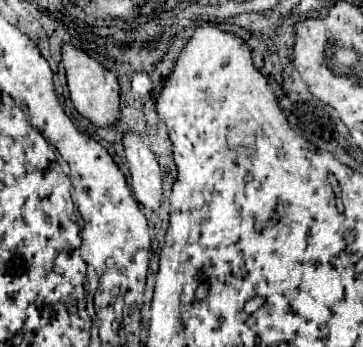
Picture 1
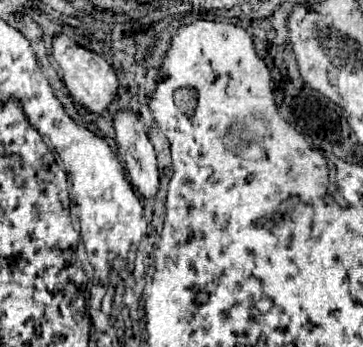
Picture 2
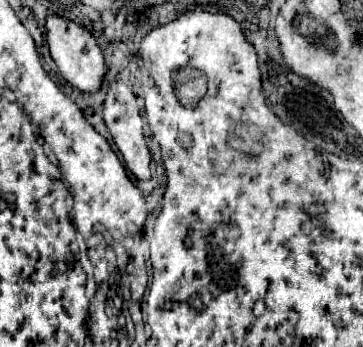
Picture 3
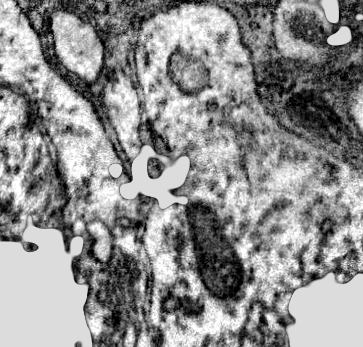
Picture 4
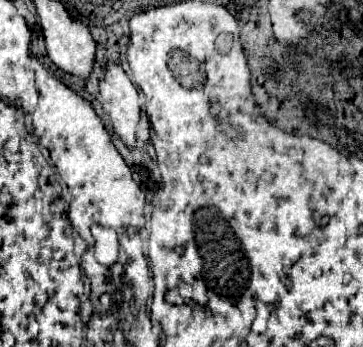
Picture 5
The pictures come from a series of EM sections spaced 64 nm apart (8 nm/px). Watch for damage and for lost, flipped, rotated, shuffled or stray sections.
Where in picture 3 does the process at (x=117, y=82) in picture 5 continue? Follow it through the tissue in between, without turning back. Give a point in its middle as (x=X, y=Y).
(x=122, y=116)

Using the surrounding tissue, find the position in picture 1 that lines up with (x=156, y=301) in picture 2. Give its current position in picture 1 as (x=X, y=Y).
(x=156, y=298)

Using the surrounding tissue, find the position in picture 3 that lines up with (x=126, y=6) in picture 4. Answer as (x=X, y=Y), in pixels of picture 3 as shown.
(x=122, y=9)

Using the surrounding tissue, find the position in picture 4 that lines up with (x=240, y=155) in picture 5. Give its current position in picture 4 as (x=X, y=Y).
(x=239, y=152)

